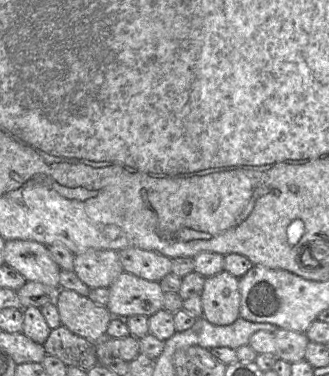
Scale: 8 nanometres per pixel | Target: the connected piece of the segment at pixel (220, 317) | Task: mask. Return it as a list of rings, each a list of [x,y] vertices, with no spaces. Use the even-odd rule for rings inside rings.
[[[223,270],[207,277],[200,294],[203,317],[215,325],[230,325],[240,317],[239,278]]]

